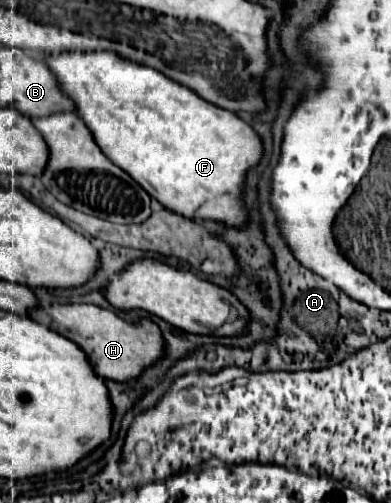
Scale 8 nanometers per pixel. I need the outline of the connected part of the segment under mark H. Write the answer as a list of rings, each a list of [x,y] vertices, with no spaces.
[[[77,303],[77,305],[45,305],[43,309],[37,309],[31,313],[35,321],[39,317],[47,317],[47,323],[53,331],[69,337],[75,341],[91,359],[95,365],[95,371],[113,381],[133,381],[137,379],[147,367],[155,365],[165,355],[165,339],[161,335],[161,329],[145,319],[137,325],[131,325],[117,317],[113,311],[101,309],[97,305]]]

